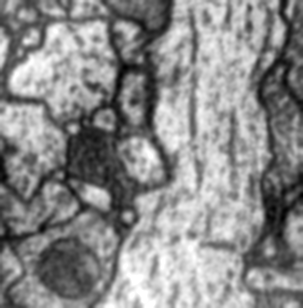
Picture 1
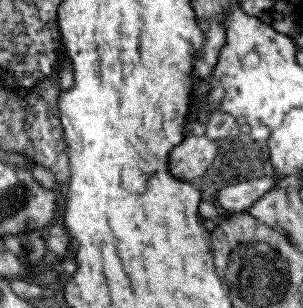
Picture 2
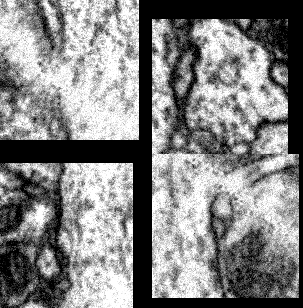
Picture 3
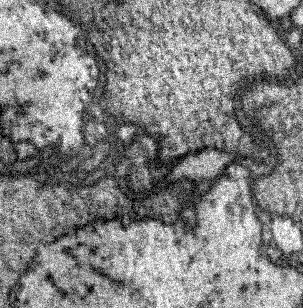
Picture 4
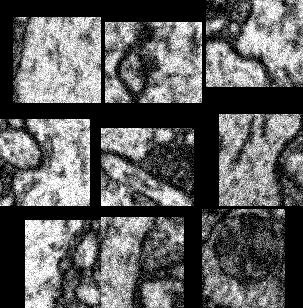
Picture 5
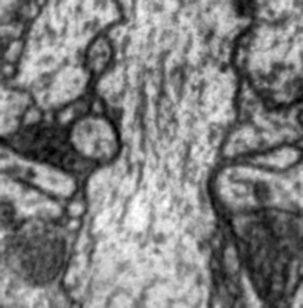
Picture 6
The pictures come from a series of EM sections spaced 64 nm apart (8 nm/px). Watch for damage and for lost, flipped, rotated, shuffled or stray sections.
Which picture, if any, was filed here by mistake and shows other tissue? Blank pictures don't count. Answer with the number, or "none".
4

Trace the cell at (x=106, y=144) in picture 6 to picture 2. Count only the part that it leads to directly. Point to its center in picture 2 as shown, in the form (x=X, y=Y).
(x=189, y=161)

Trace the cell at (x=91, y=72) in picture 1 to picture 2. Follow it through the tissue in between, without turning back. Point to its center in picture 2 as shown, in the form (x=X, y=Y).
(x=262, y=94)

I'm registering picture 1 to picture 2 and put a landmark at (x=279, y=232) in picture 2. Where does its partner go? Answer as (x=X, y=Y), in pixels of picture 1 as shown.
(x=51, y=222)

